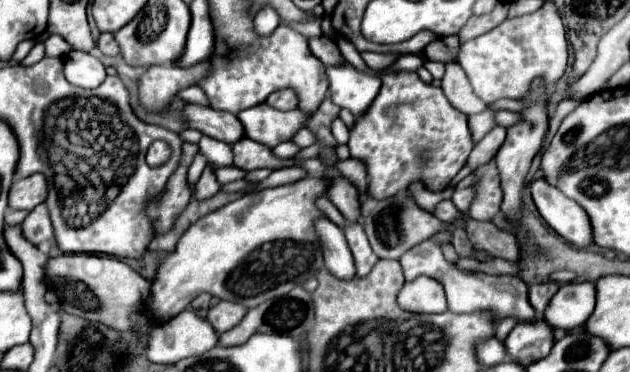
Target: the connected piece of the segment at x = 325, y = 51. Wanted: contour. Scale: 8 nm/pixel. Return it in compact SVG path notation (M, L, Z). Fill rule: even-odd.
M320 36L320 38L310 38L308 40L310 44L310 50L312 54L324 62L326 66L340 66L340 64L346 64L346 58L342 56L342 52L338 50L336 42L326 38L326 36Z

